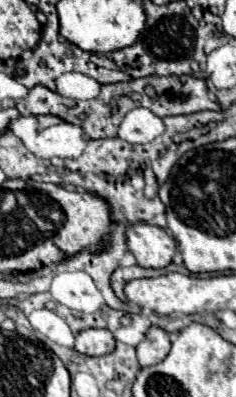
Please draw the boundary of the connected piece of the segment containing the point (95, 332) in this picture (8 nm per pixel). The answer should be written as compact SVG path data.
M87 328L79 332L75 338L75 350L85 356L103 356L113 352L113 348L115 348L115 336L109 330Z

